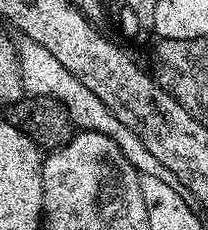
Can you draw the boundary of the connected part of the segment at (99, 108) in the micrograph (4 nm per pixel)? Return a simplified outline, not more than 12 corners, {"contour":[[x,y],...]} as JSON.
{"contour":[[19,40],[22,82],[79,130],[108,135],[138,174],[183,187],[52,51]]}

